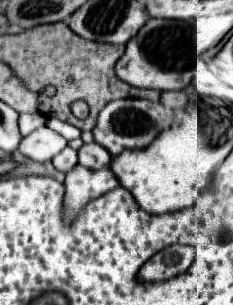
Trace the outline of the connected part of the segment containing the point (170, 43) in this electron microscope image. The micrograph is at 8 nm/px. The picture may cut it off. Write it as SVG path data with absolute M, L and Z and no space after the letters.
M149 19L141 31L127 43L123 57L117 61L117 77L141 89L185 89L193 81L195 67L195 27L185 21Z

